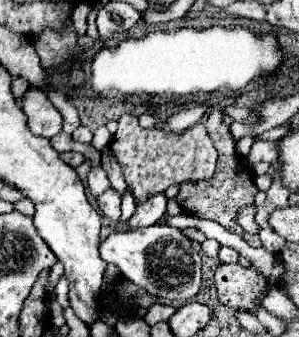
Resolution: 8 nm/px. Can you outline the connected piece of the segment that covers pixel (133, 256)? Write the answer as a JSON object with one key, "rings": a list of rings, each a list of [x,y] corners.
{"rings":[[[156,223],[142,229],[114,229],[102,241],[100,257],[116,265],[126,279],[144,287],[150,295],[168,301],[188,301],[198,293],[202,283],[200,255],[192,249],[190,239],[176,227]]]}

